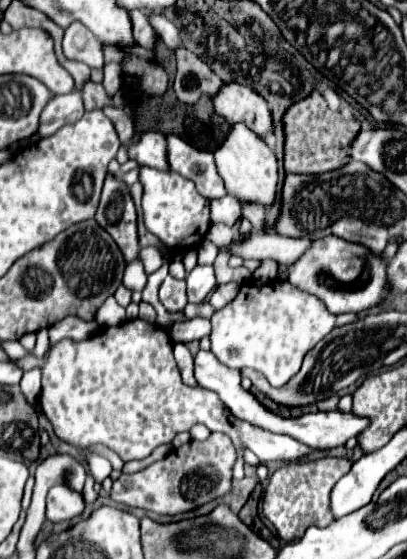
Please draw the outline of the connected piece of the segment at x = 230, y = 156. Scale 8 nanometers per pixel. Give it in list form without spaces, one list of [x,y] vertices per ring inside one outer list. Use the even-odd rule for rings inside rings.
[[[232,123],[228,135],[214,151],[214,161],[218,175],[222,177],[226,191],[236,197],[240,203],[244,201],[258,201],[262,205],[270,205],[276,199],[278,189],[278,161],[274,151],[246,125]]]

